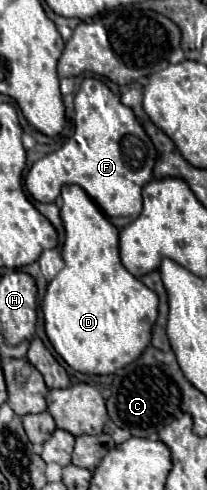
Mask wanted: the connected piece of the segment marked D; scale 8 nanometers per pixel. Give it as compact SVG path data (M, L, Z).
M64 185L62 199L66 267L48 283L42 301L46 335L74 371L108 375L136 361L150 343L150 331L158 317L158 295L124 269L118 255L118 229L86 191L78 185Z

